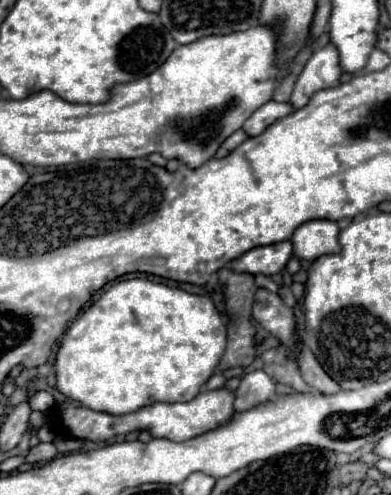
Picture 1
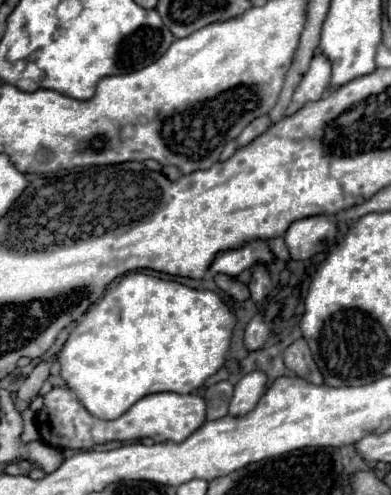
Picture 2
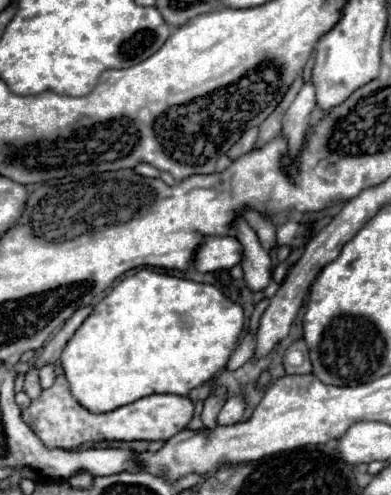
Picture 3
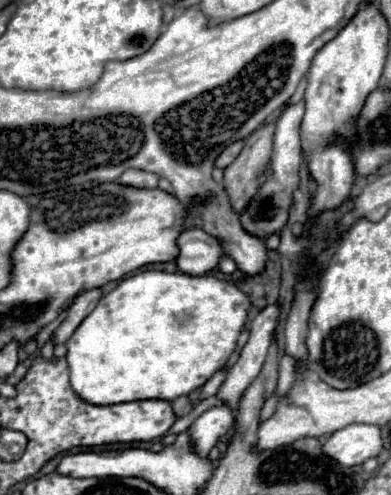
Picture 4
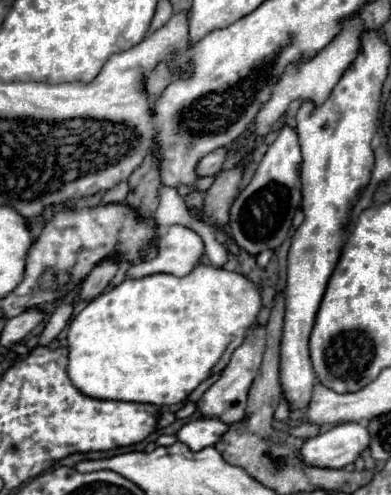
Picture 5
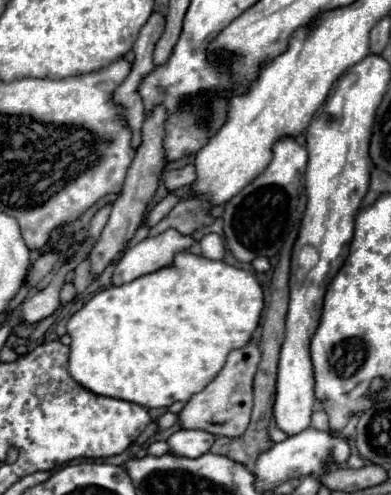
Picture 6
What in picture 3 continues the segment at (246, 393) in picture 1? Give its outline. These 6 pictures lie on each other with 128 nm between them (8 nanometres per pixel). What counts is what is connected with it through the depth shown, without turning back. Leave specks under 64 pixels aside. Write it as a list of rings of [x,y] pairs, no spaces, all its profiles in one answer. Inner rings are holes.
[[[242,396],[228,398],[226,404],[222,406],[222,410],[220,410],[218,416],[216,416],[216,424],[218,424],[218,426],[230,426],[230,424],[236,424],[236,422],[242,418],[244,408],[246,408],[246,404],[244,404]]]

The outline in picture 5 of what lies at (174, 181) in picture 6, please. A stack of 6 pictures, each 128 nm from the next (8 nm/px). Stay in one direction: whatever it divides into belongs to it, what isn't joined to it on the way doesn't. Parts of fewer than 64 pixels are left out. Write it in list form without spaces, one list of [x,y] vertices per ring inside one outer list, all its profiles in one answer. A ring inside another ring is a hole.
[[[216,148],[214,152],[210,152],[198,160],[196,174],[198,176],[214,176],[220,170],[224,158],[226,158],[226,148]]]

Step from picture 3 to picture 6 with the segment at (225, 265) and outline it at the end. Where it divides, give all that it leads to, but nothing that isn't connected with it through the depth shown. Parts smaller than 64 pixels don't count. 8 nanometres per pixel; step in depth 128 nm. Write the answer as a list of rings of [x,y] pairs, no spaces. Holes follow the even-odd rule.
[[[164,232],[164,236],[152,236],[152,240],[142,240],[140,244],[124,250],[122,258],[114,266],[112,284],[122,286],[128,284],[148,272],[164,268],[172,264],[172,256],[176,252],[188,250],[192,244],[190,236],[180,236],[178,232]]]

